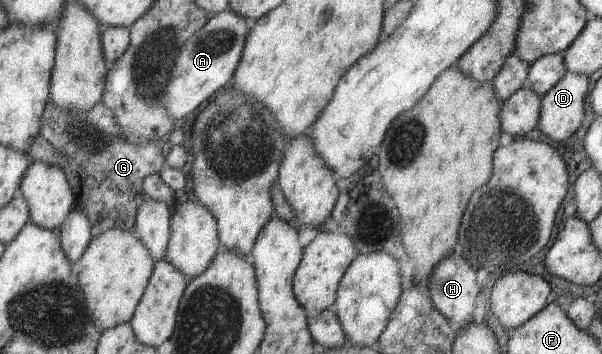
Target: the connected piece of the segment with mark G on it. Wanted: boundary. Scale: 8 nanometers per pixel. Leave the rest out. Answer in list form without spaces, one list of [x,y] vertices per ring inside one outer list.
[[[48,98],[40,114],[38,134],[58,152],[62,160],[62,171],[79,198],[74,207],[87,217],[92,238],[98,237],[103,231],[112,228],[133,232],[137,207],[146,198],[142,191],[143,179],[149,176],[149,173],[159,172],[165,165],[160,142],[149,141],[142,145],[127,142],[120,136],[115,122],[113,113],[105,106],[102,99],[99,99],[93,107],[87,110],[73,112],[55,107],[52,100]]]

